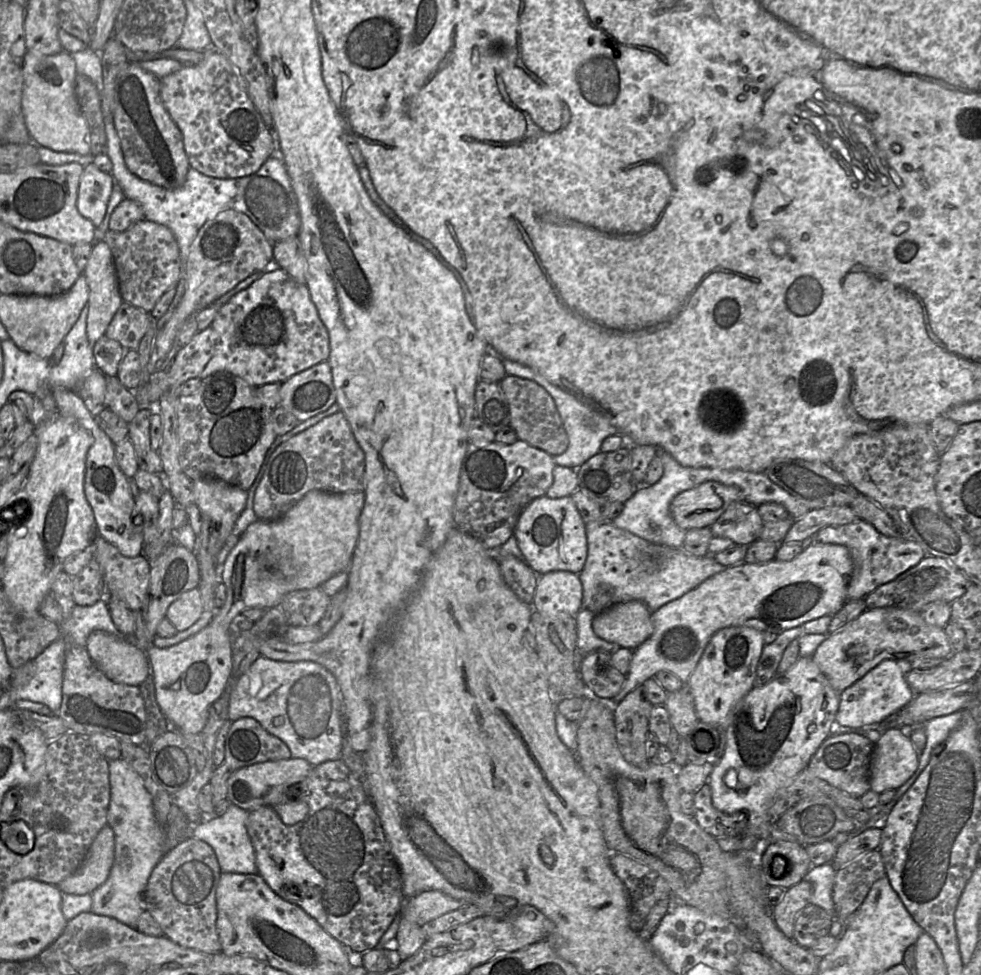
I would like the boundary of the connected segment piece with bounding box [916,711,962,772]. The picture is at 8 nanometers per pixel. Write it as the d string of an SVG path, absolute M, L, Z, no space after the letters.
M957 711L945 716L935 717L924 724L926 733L926 746L919 755L919 765L916 771L922 772L929 763L932 750L944 742L960 724L962 711Z

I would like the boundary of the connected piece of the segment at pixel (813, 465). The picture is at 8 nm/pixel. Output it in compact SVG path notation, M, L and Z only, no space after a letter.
M783 459L774 462L763 472L809 511L833 506L849 506L858 491L830 464L800 459Z

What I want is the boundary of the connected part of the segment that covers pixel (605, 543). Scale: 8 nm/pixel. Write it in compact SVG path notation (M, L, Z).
M590 522L585 528L588 553L579 573L583 588L583 608L591 603L599 585L608 584L614 589L612 605L638 600L651 611L656 611L727 568L717 563L711 554L697 557L681 549L655 545L610 522Z

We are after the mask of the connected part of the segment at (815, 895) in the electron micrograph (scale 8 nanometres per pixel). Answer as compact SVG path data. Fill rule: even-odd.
M831 862L820 866L812 866L804 879L812 884L810 904L818 906L835 919L833 902L833 886L837 868Z

